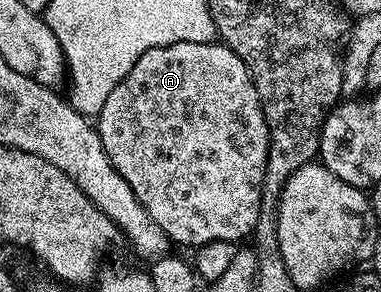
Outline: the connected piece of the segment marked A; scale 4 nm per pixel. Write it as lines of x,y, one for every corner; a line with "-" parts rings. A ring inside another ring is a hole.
203,41
202,43
174,43
166,47
154,47
146,51
130,67
130,75
110,91
106,103
102,103
102,111
94,121
96,130
100,133
102,147
106,147
106,155
110,155
110,163
130,183
130,191
146,207
150,219
162,227
162,231
168,236
169,242
180,245
189,245
195,247
198,245
209,245
215,241
230,241
240,243
240,241
251,234
252,229
258,223
260,214
260,200
262,199
262,179
266,175
266,155
268,154
268,128
264,112
258,99
258,91
254,91
254,83
248,74
248,68
234,55
230,46
223,43
213,43

